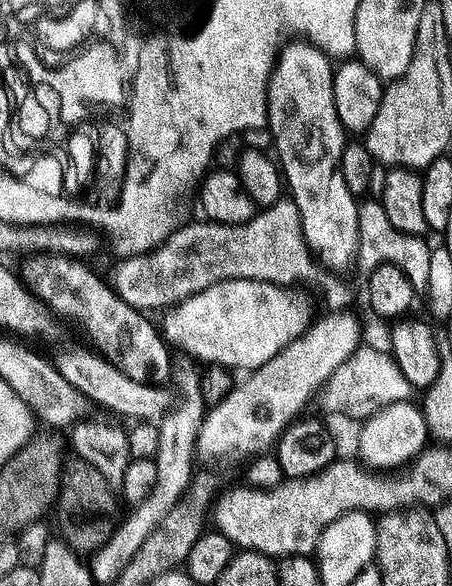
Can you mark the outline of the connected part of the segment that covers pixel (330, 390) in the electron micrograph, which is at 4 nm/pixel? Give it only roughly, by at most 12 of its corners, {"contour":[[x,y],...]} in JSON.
{"contour":[[362,346],[327,381],[329,412],[366,422],[415,389],[388,351]]}

